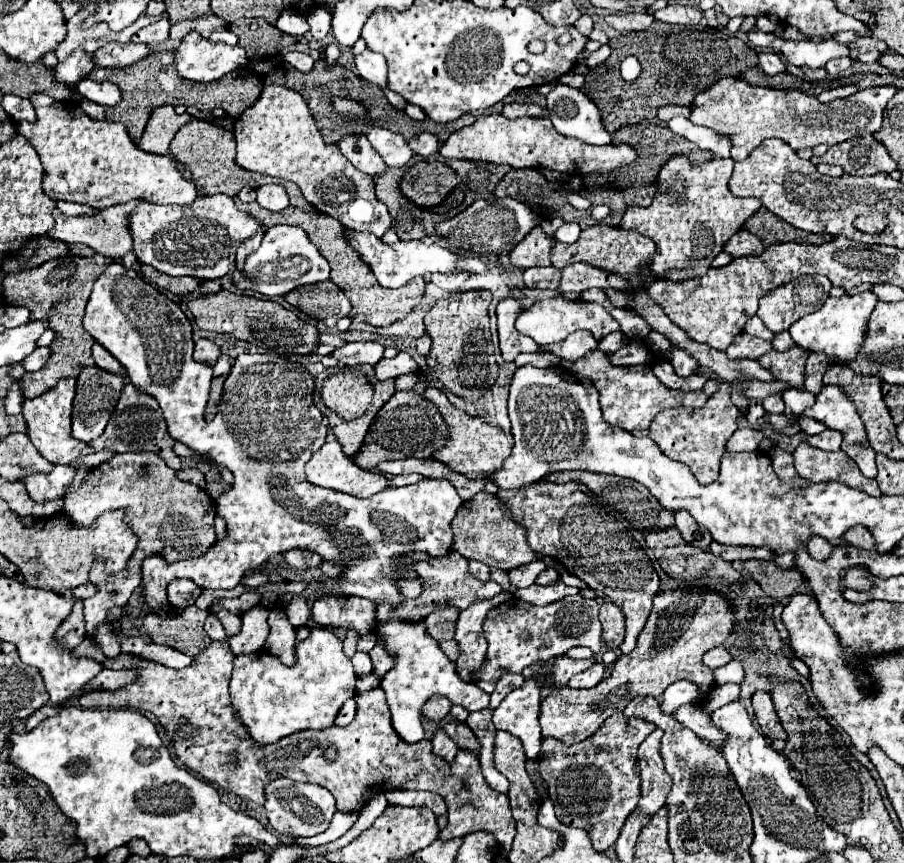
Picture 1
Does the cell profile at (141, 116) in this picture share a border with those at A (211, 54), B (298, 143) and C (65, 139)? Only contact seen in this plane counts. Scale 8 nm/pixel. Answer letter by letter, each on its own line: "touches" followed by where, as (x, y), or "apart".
A: touches (202, 83)
B: touches (254, 103)
C: touches (126, 129)

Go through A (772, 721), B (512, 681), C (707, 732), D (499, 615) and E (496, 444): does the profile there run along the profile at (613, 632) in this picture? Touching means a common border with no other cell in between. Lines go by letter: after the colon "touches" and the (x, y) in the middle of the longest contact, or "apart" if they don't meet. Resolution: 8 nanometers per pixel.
A: apart
B: apart
C: apart
D: touches (600, 622)
E: apart

